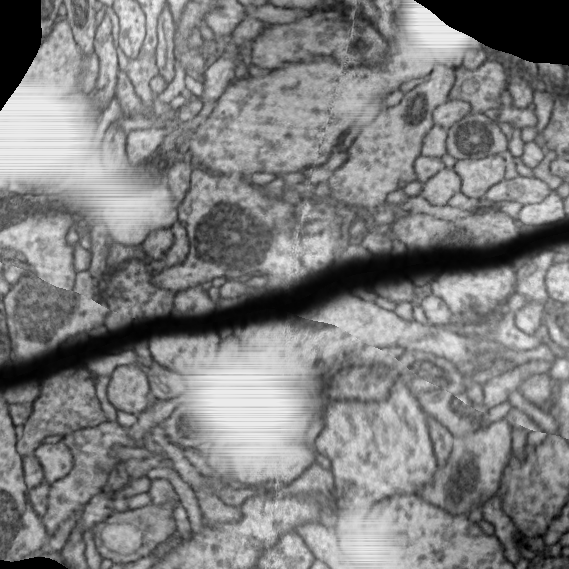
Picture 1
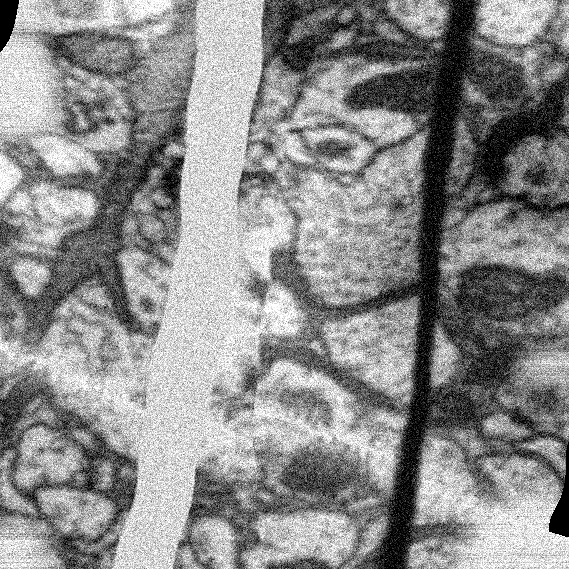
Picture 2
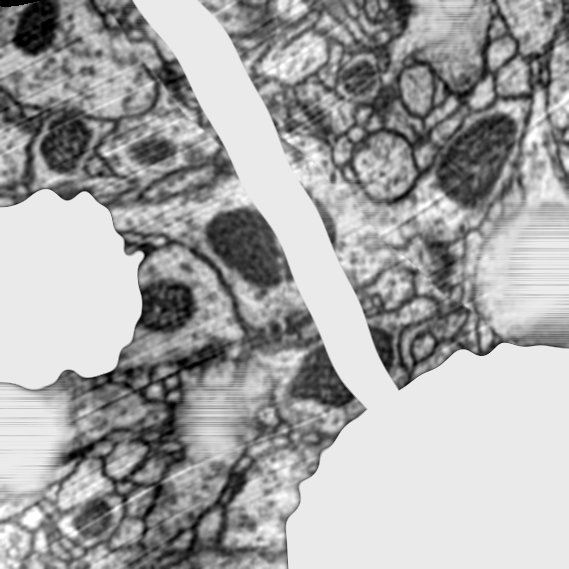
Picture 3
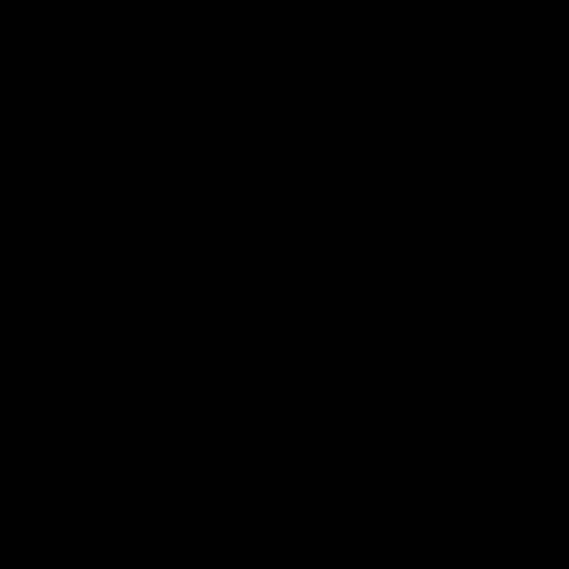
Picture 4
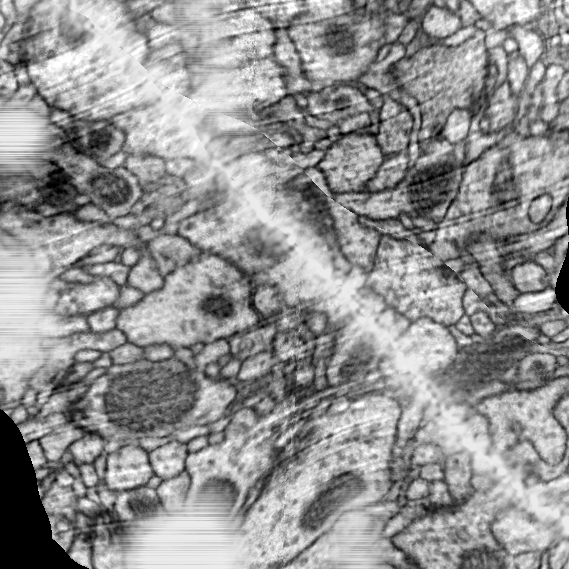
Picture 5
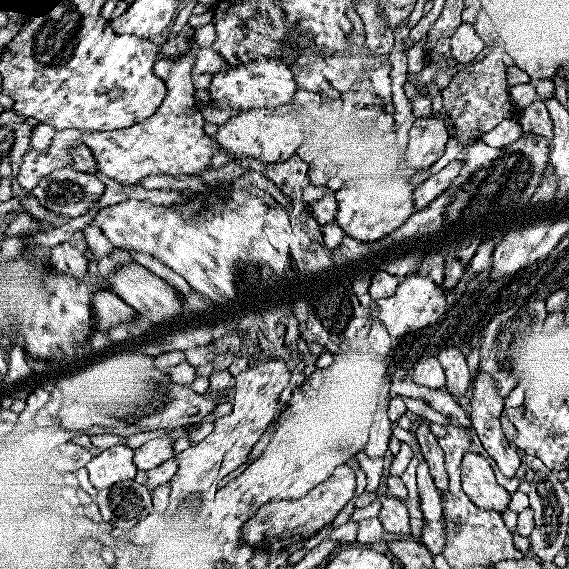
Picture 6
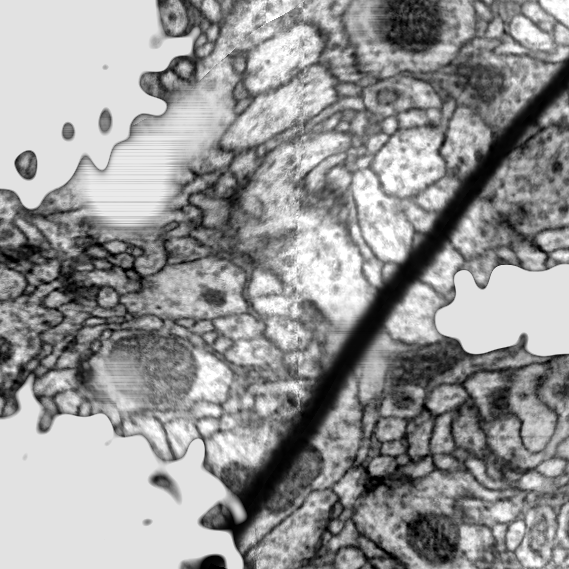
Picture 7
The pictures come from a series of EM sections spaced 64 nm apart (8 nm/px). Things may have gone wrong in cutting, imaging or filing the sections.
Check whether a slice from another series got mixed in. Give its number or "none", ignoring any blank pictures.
2

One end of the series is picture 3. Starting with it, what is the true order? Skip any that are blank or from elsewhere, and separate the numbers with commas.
3, 1, 6, 5, 7

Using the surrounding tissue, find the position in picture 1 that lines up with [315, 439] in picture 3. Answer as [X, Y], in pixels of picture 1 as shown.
[258, 173]

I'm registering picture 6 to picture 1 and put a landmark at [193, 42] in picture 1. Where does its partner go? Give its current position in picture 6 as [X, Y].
[407, 473]

